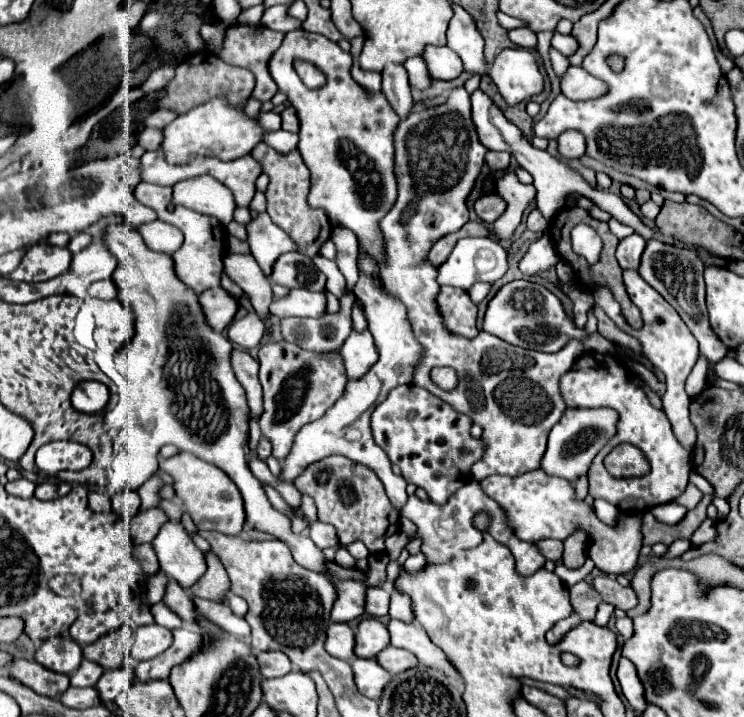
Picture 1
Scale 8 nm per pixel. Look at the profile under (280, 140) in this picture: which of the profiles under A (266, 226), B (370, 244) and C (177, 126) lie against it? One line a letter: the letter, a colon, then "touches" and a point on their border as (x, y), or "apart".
A: apart
B: touches (298, 140)
C: touches (269, 130)

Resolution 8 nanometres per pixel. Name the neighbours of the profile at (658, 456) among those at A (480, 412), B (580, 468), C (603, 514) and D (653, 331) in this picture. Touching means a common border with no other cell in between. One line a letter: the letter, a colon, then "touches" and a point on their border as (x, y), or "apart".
A: touches (559, 387)
B: touches (615, 427)
C: touches (608, 503)
D: touches (673, 431)

